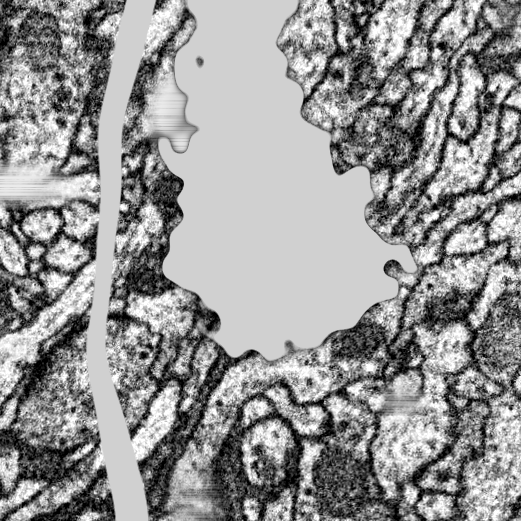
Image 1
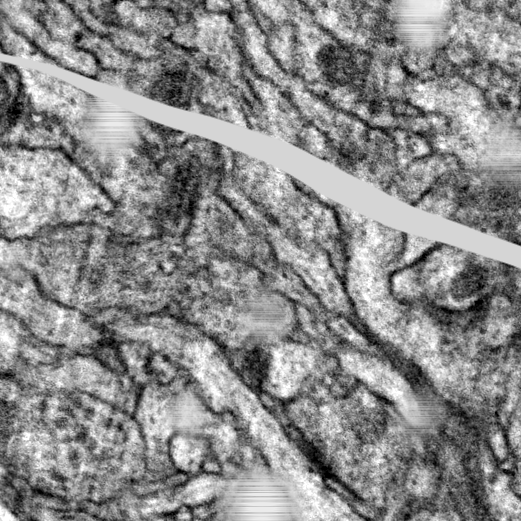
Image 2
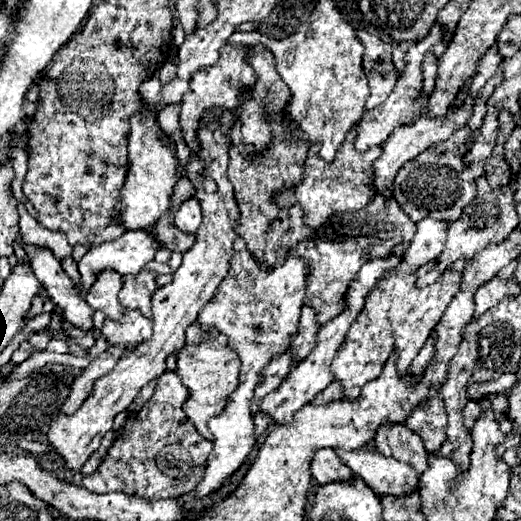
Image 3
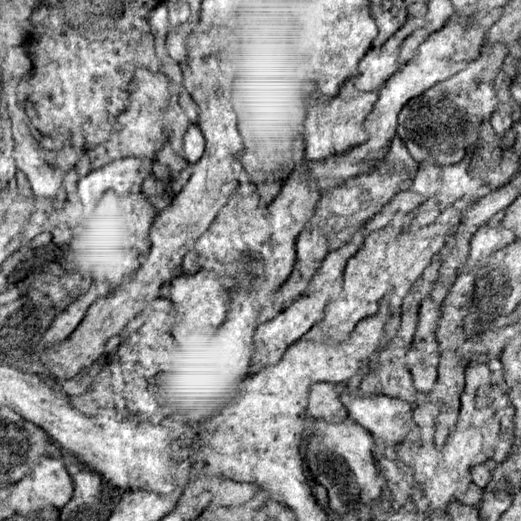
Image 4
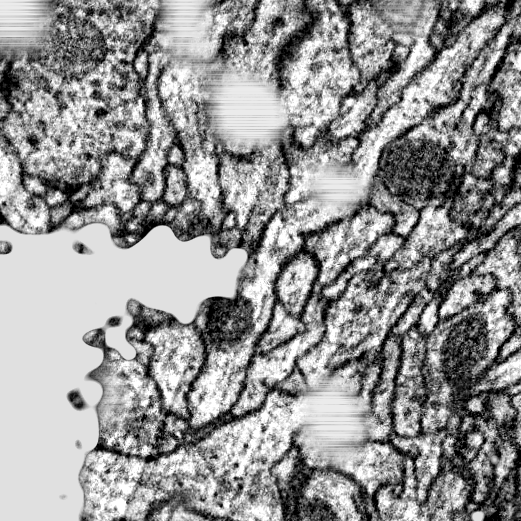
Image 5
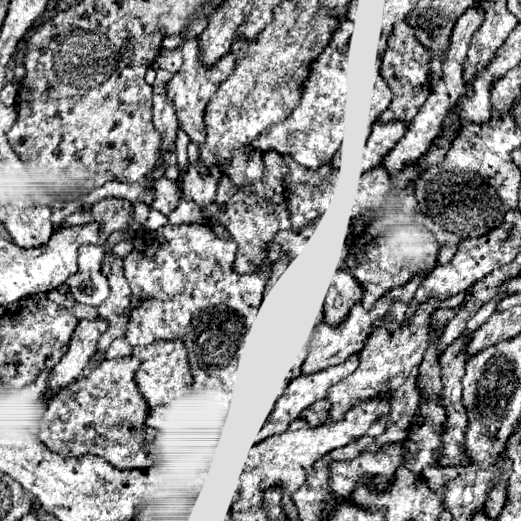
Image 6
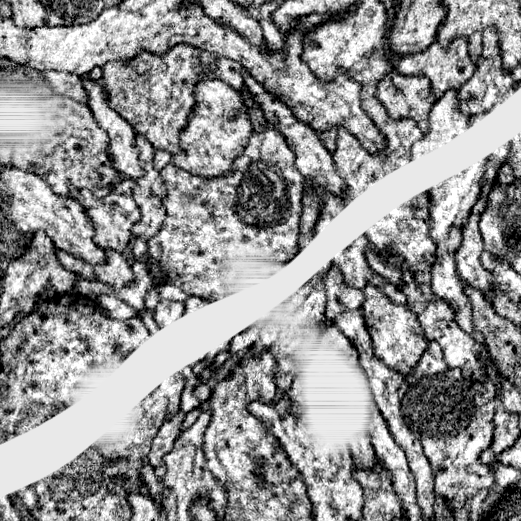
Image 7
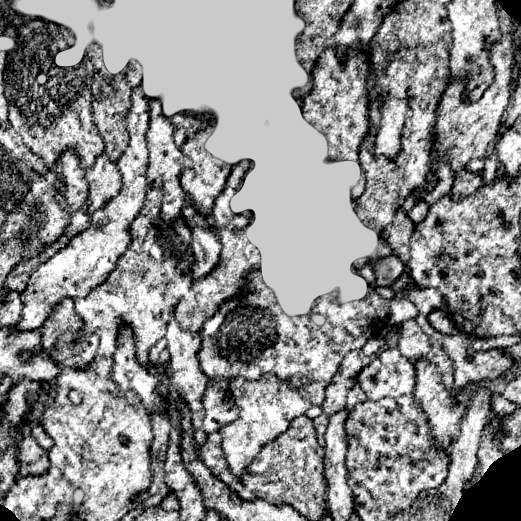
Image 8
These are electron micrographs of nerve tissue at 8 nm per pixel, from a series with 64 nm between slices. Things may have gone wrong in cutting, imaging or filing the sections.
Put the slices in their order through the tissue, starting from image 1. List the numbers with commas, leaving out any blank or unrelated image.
1, 2, 3, 4, 5, 6, 7, 8

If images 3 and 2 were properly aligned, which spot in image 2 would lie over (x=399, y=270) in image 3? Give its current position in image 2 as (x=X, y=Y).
(x=238, y=162)

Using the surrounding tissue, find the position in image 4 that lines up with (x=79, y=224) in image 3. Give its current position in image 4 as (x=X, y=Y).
(x=81, y=147)

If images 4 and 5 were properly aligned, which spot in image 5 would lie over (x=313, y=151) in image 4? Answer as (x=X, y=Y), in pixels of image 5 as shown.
(x=295, y=195)

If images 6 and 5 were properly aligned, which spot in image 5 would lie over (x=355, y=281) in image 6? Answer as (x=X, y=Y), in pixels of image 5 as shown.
(x=317, y=254)

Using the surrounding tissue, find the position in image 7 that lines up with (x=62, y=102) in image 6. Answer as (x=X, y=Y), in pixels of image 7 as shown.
(x=39, y=385)

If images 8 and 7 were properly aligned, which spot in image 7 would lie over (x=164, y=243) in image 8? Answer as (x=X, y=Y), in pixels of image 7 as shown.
(x=391, y=252)

